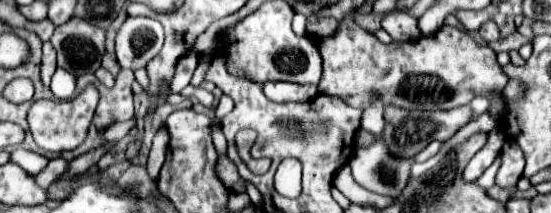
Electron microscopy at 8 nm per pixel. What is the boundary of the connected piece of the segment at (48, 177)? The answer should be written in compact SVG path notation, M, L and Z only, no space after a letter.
M53 158L53 160L49 160L49 164L47 164L37 176L33 176L33 178L35 178L35 182L37 182L39 186L43 186L43 190L47 190L49 184L51 184L57 176L61 176L65 168L67 168L67 162L65 162L63 158Z

